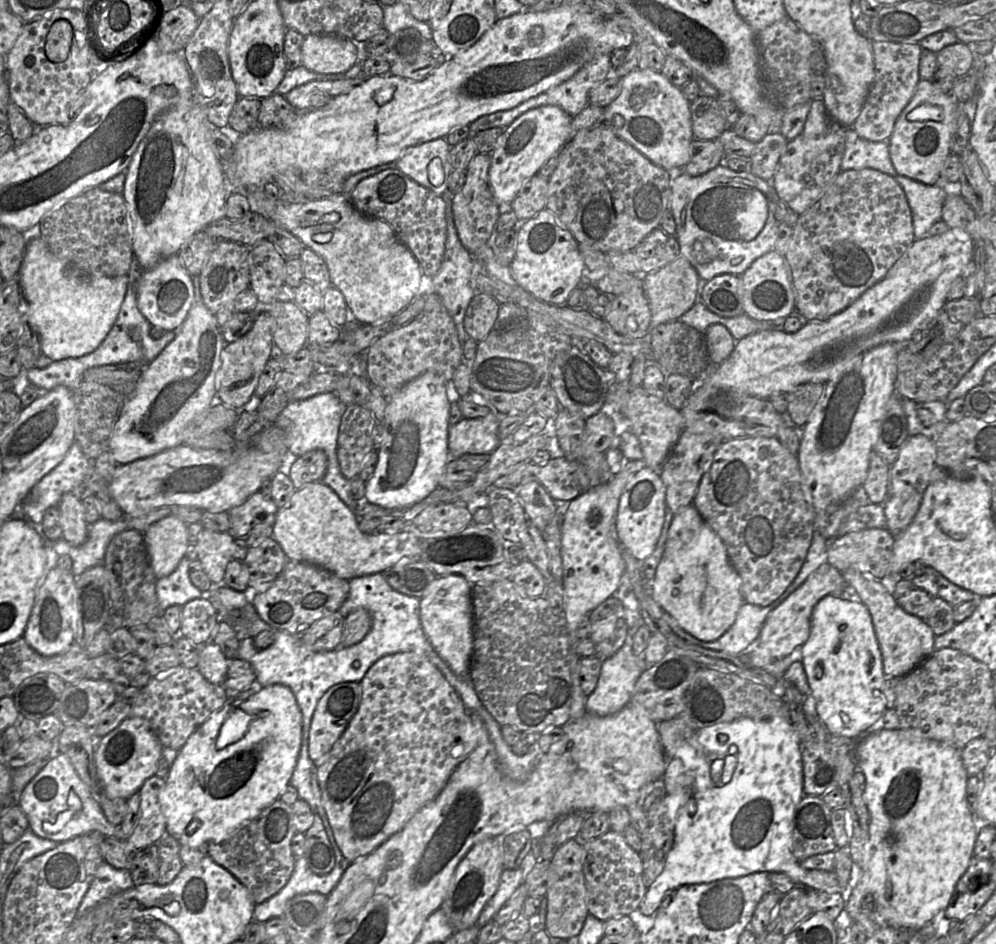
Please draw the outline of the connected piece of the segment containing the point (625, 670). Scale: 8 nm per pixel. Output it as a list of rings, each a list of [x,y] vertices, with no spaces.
[[[627,635],[623,646],[612,657],[602,661],[597,685],[587,698],[587,712],[598,716],[609,716],[630,704],[635,684],[648,666],[643,656],[637,656],[633,653],[632,637]]]

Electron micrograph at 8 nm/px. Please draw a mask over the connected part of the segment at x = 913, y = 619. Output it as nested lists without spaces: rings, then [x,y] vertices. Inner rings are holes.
[[[847,569],[841,573],[849,588],[871,614],[887,678],[899,679],[907,675],[933,653],[935,635],[932,629],[921,618],[908,614],[898,605],[889,585],[855,569]]]

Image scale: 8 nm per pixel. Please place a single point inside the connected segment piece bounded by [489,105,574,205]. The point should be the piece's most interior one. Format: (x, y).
(533, 138)

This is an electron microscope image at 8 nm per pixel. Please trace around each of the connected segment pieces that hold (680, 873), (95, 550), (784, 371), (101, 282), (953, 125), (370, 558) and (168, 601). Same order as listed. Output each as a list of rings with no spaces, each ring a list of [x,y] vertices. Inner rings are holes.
[[[773,717],[762,721],[740,718],[699,729],[667,760],[663,784],[667,814],[673,823],[674,843],[663,872],[648,888],[640,904],[639,912],[642,915],[655,915],[664,898],[681,886],[738,878],[756,872],[784,873],[796,883],[796,887],[807,887],[815,891],[843,893],[847,888],[853,864],[849,850],[835,850],[835,866],[832,871],[805,869],[793,856],[793,818],[797,805],[805,796],[802,742],[784,718]],[[719,734],[728,737],[726,743],[718,741]],[[731,745],[738,749],[737,766],[731,780],[724,786],[717,787],[711,779],[710,767],[714,760],[724,759],[728,755]]]
[[[100,518],[87,524],[87,539],[78,546],[73,546],[63,538],[51,541],[45,539],[45,547],[52,547],[58,555],[68,554],[72,559],[71,572],[77,578],[87,569],[104,565],[104,557],[112,538],[129,528],[123,519],[110,521]]]
[[[949,228],[941,235],[916,239],[880,281],[843,311],[825,320],[808,321],[795,333],[787,333],[782,328],[761,329],[740,339],[724,362],[717,366],[710,365],[710,370],[701,384],[768,399],[773,394],[786,395],[805,383],[825,384],[838,376],[848,361],[881,344],[904,345],[914,332],[927,326],[944,309],[952,282],[958,277],[965,279],[975,273],[974,248],[975,241],[961,228]]]
[[[36,230],[28,235],[17,275],[20,287],[20,311],[38,335],[41,354],[52,361],[87,355],[98,348],[114,325],[127,292],[128,276],[86,276],[77,273],[48,249]]]
[[[920,79],[888,139],[890,159],[897,173],[926,185],[939,184],[944,162],[951,153],[951,139],[957,128],[959,113],[962,111],[963,104],[951,94],[944,93],[930,80]]]
[[[322,481],[311,482],[296,489],[287,503],[278,510],[273,524],[272,538],[280,545],[288,560],[321,567],[341,579],[381,573],[403,558],[419,558],[420,535],[412,532],[364,534],[358,527],[359,519],[339,496]]]
[[[185,555],[169,576],[156,580],[156,595],[160,615],[170,606],[183,607],[187,602],[205,595],[193,585],[189,578],[190,562]]]

